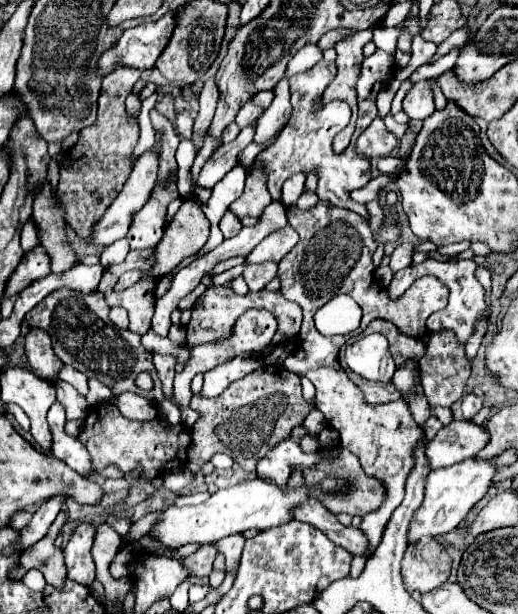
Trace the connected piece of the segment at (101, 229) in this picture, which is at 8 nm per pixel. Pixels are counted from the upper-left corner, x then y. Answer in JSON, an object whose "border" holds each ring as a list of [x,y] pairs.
{"border":[[[151,149],[151,151],[143,153],[143,155],[137,159],[137,163],[133,165],[133,171],[131,171],[131,175],[129,175],[129,179],[127,179],[123,191],[117,195],[117,199],[115,199],[115,201],[111,203],[111,207],[105,211],[105,215],[101,217],[101,221],[95,225],[93,235],[91,235],[89,241],[91,241],[93,245],[107,247],[107,245],[115,243],[117,239],[123,239],[123,237],[127,235],[131,223],[133,223],[133,215],[147,203],[147,199],[149,199],[149,195],[151,195],[151,189],[153,189],[153,185],[155,185],[155,179],[157,179],[157,155],[155,155],[153,149]]]}

